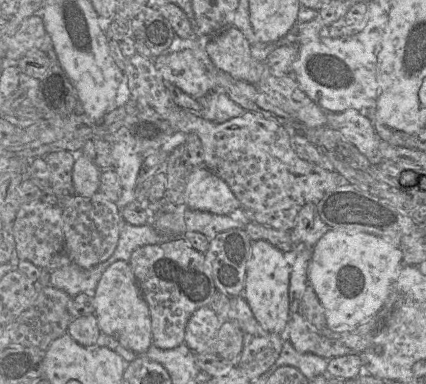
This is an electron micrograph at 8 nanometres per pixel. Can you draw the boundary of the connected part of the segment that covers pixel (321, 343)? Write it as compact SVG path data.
M299 312L290 314L285 328L280 334L282 340L289 340L299 353L311 353L320 357L332 358L332 341L316 329Z

